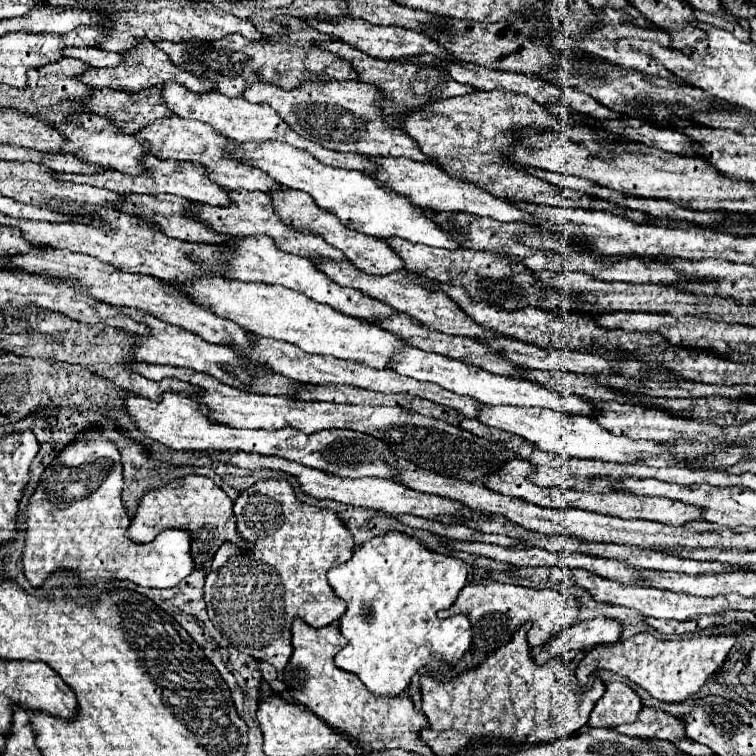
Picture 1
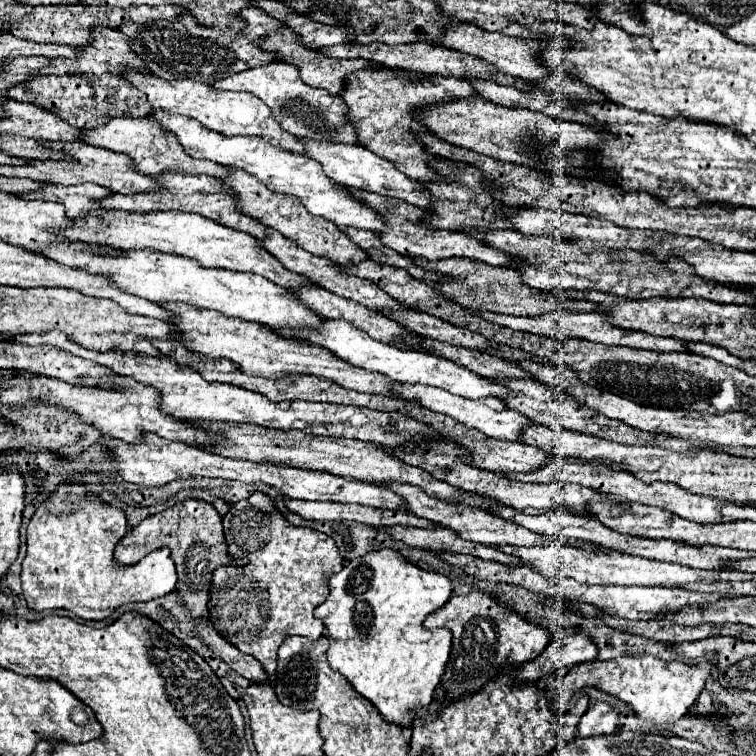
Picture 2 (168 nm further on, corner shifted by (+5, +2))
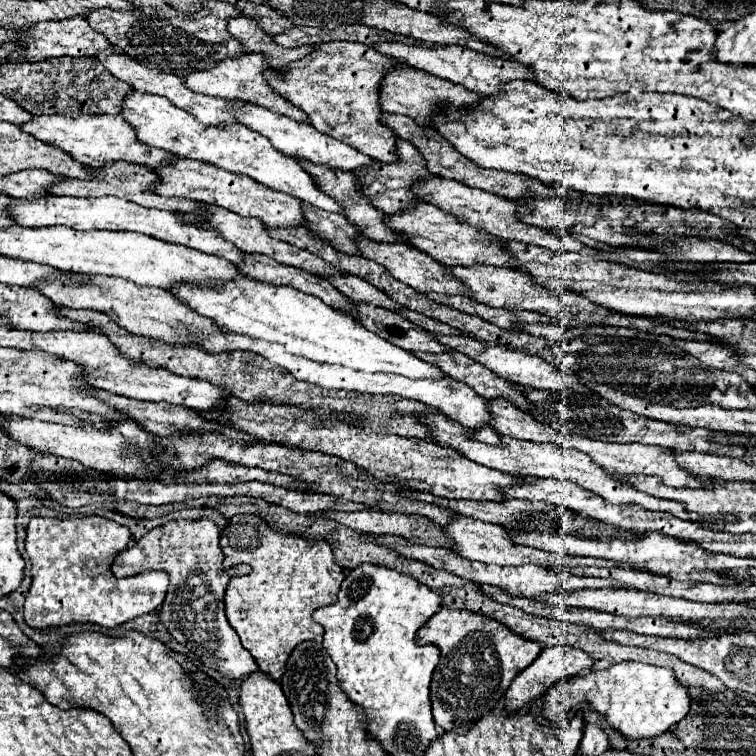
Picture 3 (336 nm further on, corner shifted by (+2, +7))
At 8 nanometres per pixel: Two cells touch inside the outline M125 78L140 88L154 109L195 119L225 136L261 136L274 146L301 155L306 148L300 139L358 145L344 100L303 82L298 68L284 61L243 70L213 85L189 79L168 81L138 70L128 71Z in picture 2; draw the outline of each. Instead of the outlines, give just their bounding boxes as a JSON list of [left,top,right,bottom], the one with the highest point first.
[[213,60,358,145],[125,70,306,155]]

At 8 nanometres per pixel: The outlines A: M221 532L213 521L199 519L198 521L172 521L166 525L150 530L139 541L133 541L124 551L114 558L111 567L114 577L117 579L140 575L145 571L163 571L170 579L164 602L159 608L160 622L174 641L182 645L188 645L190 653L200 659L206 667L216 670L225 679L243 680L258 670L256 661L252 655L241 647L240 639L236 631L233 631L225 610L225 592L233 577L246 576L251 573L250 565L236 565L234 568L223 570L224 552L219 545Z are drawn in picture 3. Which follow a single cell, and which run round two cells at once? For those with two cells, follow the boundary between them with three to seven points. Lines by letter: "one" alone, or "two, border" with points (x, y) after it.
A: one

